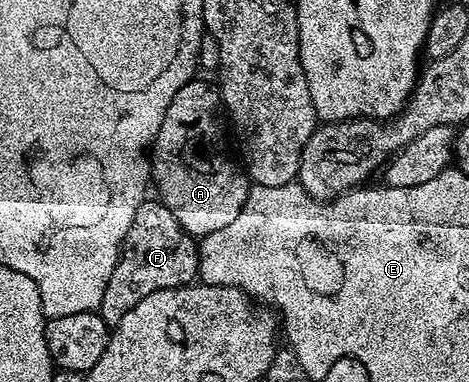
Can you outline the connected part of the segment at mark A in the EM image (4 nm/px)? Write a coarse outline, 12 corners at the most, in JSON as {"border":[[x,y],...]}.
{"border":[[221,93],[171,98],[151,180],[179,226],[205,237],[239,218],[251,181],[229,157]]}

